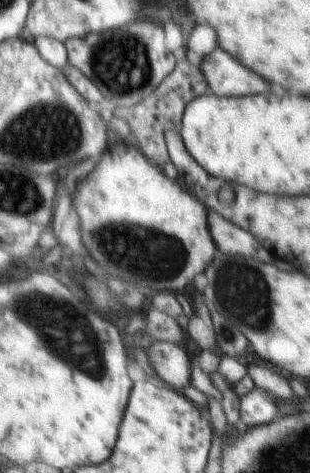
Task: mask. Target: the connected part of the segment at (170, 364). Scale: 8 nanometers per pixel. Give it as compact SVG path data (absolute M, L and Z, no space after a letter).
M154 339L145 350L156 374L174 388L190 384L190 358L182 346Z

